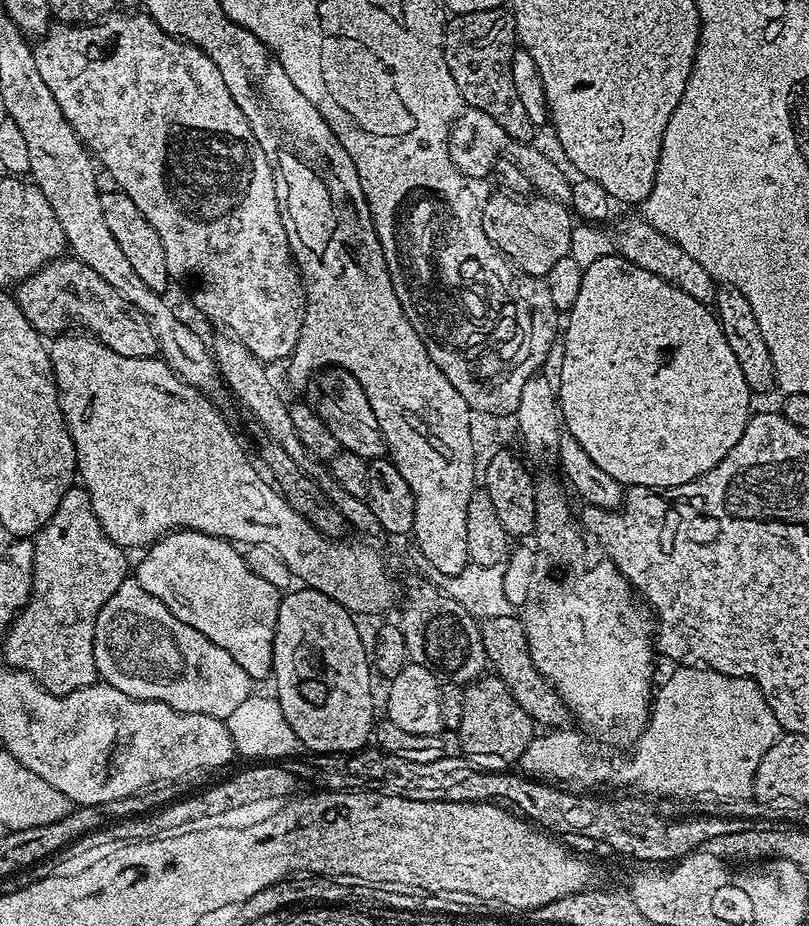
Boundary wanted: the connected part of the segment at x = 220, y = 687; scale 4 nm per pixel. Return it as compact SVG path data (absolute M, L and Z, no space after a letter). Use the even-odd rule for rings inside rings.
M134 578L124 580L122 586L110 594L102 610L98 610L98 622L94 626L94 662L97 677L130 698L166 702L166 706L179 712L206 714L222 721L227 721L228 716L254 692L254 681L230 654L226 654L226 650L222 650L222 646L214 646L214 642L210 642L206 634L198 634L194 626L178 622L178 618L174 618L154 594L146 594Z

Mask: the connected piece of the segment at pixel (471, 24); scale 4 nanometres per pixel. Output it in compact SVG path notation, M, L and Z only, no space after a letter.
M504 8L453 15L444 30L446 66L450 66L461 101L469 108L482 110L482 114L490 114L490 118L494 118L517 144L530 144L537 139L538 125L530 122L518 98L514 74L510 74L510 62L517 47L516 23L512 21L511 11Z

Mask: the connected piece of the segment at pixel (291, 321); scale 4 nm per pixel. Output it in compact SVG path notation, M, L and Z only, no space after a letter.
M120 10L109 14L91 24L65 24L56 22L47 32L35 41L32 53L34 62L42 77L42 82L50 86L50 94L54 94L54 102L62 106L62 114L66 122L76 131L76 137L84 143L85 148L98 161L99 167L112 175L117 189L126 195L146 214L146 222L158 230L158 238L162 238L162 250L166 250L166 270L173 281L185 284L192 291L192 304L208 320L221 324L221 329L236 336L252 354L265 364L275 365L275 360L287 361L298 346L298 338L302 334L306 302L304 295L304 277L300 274L295 260L292 258L292 247L286 234L284 213L280 210L280 199L276 196L276 179L272 173L270 162L258 146L258 138L254 138L254 130L250 130L250 122L242 110L238 110L238 102L222 82L222 73L210 58L193 44L179 40L177 36L166 34L162 26L152 21L152 17L140 10Z

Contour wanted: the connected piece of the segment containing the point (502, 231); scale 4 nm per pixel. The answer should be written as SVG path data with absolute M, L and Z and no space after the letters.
M494 192L489 195L482 212L483 234L497 251L528 276L547 277L555 262L568 256L573 227L574 216L567 205L541 196L519 198Z

